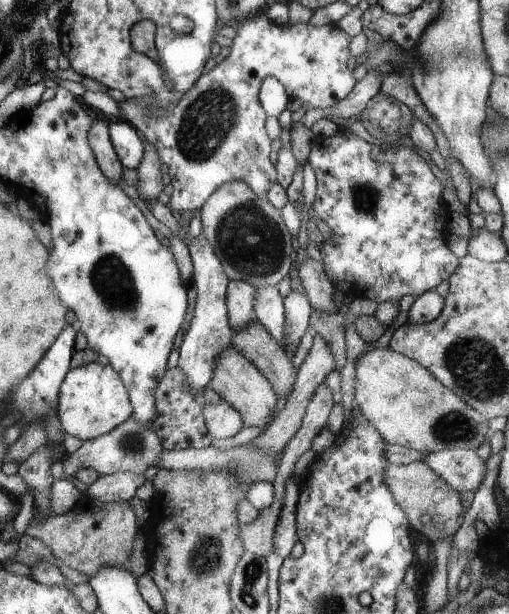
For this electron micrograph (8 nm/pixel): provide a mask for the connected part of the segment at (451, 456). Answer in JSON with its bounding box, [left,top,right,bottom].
[423,449,486,492]

